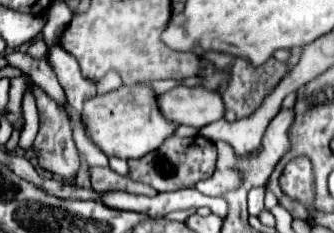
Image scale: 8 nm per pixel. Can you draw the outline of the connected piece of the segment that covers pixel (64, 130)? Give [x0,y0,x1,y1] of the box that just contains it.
[33,85,81,181]

